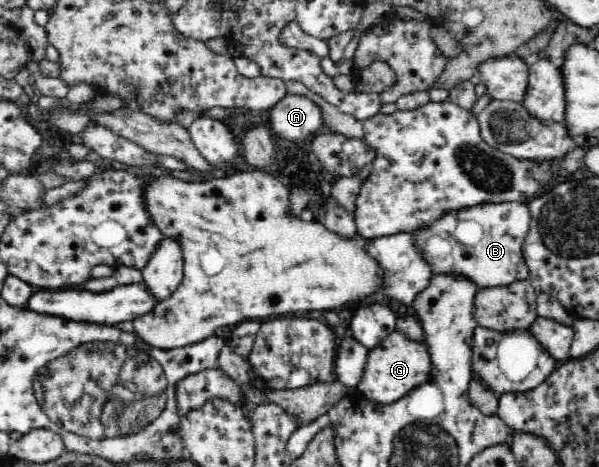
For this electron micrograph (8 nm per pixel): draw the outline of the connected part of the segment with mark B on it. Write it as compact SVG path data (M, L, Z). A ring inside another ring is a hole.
M524 203L480 204L452 212L413 233L417 246L423 252L426 262L432 266L434 274L464 275L480 289L485 289L528 279L523 244L531 220L530 208Z

